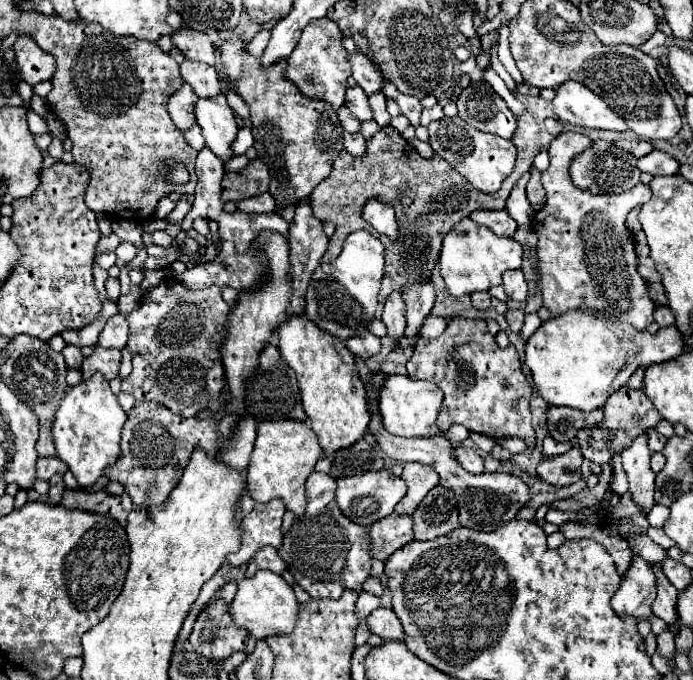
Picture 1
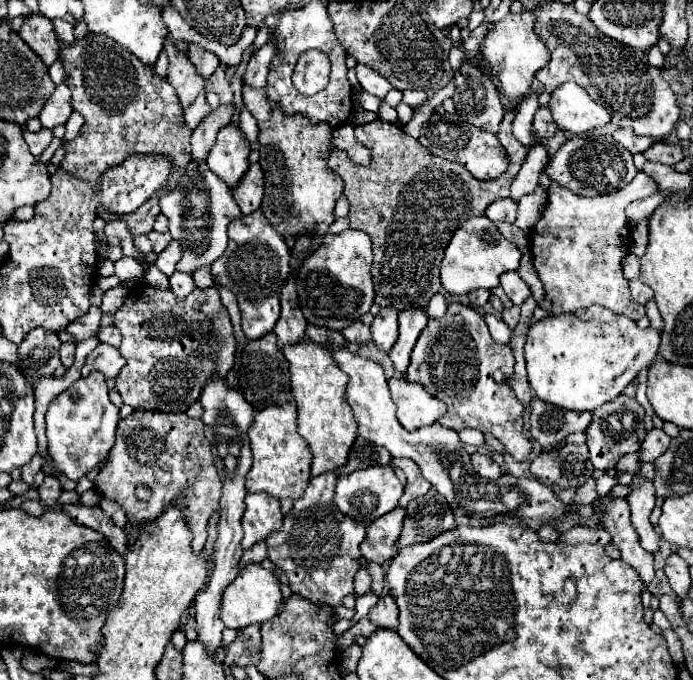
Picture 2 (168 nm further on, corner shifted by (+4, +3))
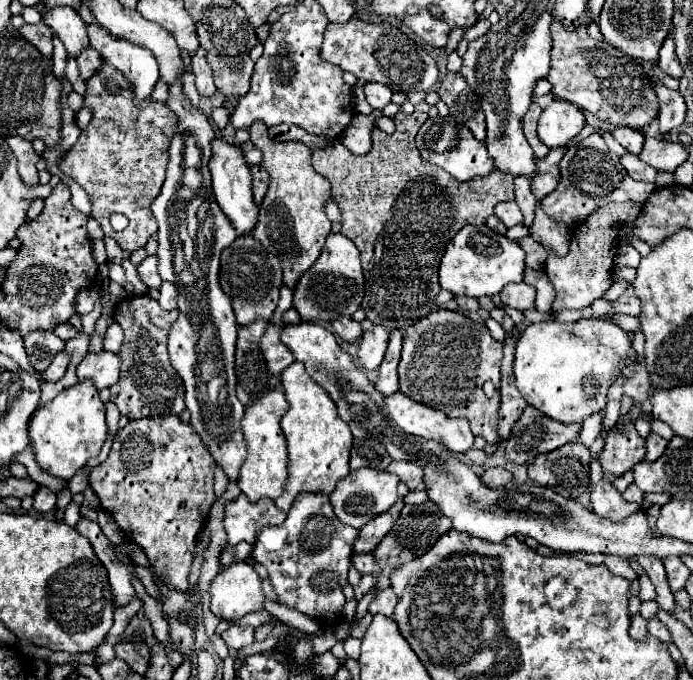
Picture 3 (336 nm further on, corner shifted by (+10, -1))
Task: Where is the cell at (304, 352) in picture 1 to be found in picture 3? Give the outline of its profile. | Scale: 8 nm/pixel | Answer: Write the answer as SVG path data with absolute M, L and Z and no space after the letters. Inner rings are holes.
M291 363L281 373L281 383L291 405L281 419L281 427L289 447L289 483L285 487L285 493L275 499L275 505L283 513L287 513L297 493L323 491L329 495L337 481L349 473L349 451L353 435L349 431L349 425L339 417L335 401L321 385L317 385L307 375L303 363Z

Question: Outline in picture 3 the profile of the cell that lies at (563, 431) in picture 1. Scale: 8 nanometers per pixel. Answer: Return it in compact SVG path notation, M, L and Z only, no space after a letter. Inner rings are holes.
M529 405L511 431L505 457L517 465L533 463L535 455L555 451L561 445L575 441L579 429L579 423L557 423Z

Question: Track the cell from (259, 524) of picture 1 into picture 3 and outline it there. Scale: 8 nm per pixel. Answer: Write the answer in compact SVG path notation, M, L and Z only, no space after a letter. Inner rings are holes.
M239 495L237 499L229 501L225 507L225 531L229 545L237 545L241 541L255 543L257 533L263 527L281 525L285 521L285 513L275 507L271 499L259 499L251 503L247 495Z

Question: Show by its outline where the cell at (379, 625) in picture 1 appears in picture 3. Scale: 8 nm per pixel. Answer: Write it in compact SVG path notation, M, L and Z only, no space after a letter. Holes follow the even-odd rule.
M387 587L387 589L379 591L377 597L371 601L371 605L369 605L369 613L371 613L371 615L381 613L381 615L391 617L391 615L393 615L393 609L395 609L395 603L397 603L397 597L393 595L391 587Z

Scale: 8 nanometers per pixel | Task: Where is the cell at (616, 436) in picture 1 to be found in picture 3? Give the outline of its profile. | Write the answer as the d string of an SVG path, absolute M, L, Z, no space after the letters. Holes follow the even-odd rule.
M635 403L615 427L605 429L605 447L597 455L603 471L615 477L633 469L645 457L645 439L635 429L635 417L641 415L641 403Z

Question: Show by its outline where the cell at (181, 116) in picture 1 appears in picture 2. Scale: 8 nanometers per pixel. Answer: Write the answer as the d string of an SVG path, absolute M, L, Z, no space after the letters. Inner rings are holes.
M169 35L165 37L163 51L169 57L169 75L167 75L167 81L175 87L181 105L187 107L187 105L191 105L195 101L195 97L199 95L199 91L205 87L205 79L199 77L199 73L195 71L195 65L189 61L189 57L185 53L181 53L173 45L173 41L171 41Z

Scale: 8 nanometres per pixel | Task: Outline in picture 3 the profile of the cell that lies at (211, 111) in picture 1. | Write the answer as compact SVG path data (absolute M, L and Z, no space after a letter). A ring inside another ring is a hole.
M215 137L211 145L213 145L213 155L211 155L211 161L209 161L209 169L211 169L211 177L213 177L213 195L215 195L217 203L221 205L223 213L231 219L237 235L251 233L251 229L255 227L259 209L253 203L253 195L251 195L249 163L245 161L241 147L227 143L221 137Z

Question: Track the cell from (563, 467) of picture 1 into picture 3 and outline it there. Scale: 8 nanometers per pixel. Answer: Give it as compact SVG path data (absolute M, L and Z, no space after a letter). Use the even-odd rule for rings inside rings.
M567 443L557 451L537 455L527 467L529 477L567 499L575 499L589 487L591 451L583 443Z

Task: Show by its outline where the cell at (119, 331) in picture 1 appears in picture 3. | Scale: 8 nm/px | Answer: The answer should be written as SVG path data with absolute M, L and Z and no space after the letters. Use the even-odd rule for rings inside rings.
M111 323L109 329L107 329L107 333L105 333L105 351L117 353L119 347L121 347L121 339L123 339L121 327L117 323Z

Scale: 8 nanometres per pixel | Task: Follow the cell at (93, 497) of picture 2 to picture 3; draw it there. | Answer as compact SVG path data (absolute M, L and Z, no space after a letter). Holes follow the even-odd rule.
M72 501L66 509L63 521L65 521L65 523L67 523L69 526L75 528L75 525L81 518L79 509L80 505L77 505L74 501Z

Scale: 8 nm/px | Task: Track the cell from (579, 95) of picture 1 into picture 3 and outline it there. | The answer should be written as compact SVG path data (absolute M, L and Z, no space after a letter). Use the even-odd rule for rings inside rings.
M555 99L547 109L543 109L537 135L547 147L565 147L585 127L585 123L583 109L569 101Z

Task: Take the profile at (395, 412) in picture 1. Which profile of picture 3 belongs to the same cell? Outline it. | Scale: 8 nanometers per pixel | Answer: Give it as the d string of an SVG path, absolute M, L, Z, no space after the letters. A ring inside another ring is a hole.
M401 391L385 397L385 403L387 403L387 409L389 409L391 421L403 433L425 437L425 439L439 439L445 445L445 449L449 449L452 453L465 453L467 449L473 447L475 437L471 437L471 429L469 429L469 423L465 423L465 419L447 419L443 411L437 411L437 409L431 409L423 403L417 403L413 399L405 397Z

